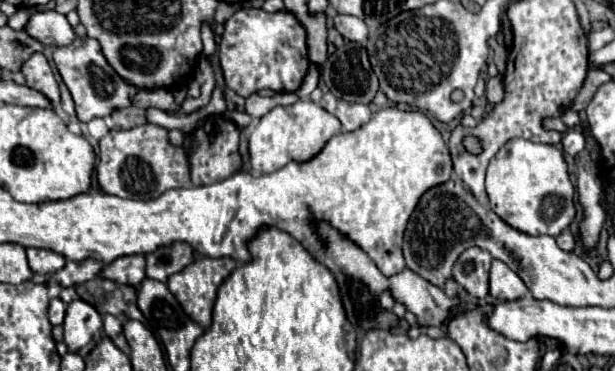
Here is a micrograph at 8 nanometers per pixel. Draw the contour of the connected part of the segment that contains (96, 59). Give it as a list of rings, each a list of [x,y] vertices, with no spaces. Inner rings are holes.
[[[77,37],[71,45],[57,47],[53,51],[53,61],[55,61],[55,65],[59,69],[59,75],[63,77],[67,89],[71,91],[71,97],[75,101],[77,119],[83,121],[83,123],[89,123],[93,117],[107,117],[115,109],[129,107],[131,99],[139,91],[137,87],[125,83],[113,71],[113,67],[105,61],[105,57],[101,53],[101,47],[95,39],[89,39],[89,37],[79,39]]]

